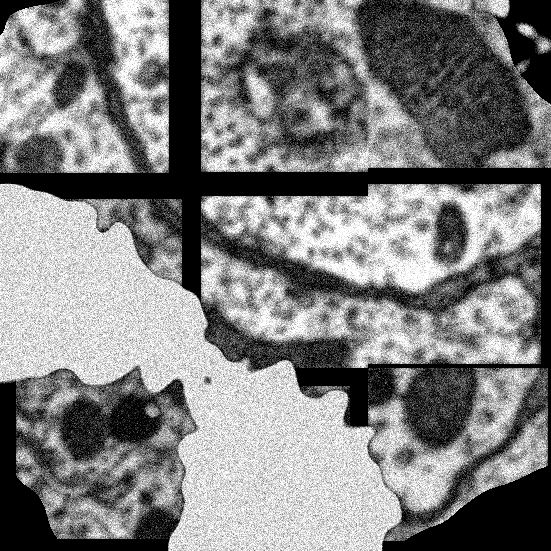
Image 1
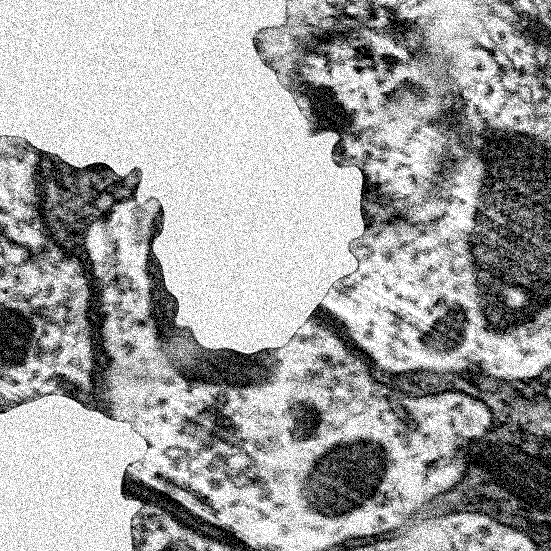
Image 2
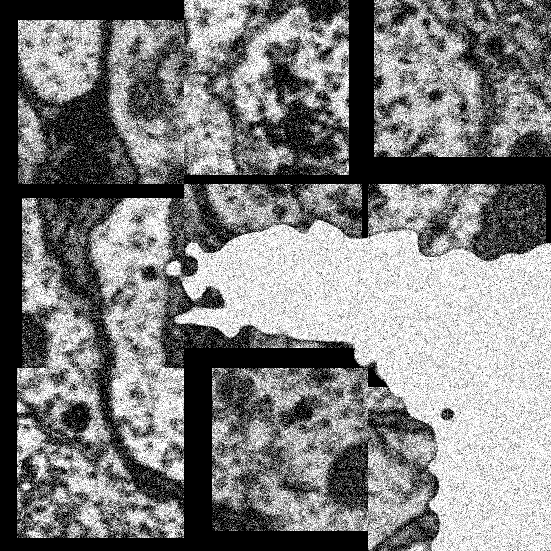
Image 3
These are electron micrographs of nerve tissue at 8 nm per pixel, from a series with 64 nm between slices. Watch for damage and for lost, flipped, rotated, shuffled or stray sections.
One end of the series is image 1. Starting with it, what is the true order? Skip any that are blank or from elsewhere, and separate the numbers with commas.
1, 2, 3

